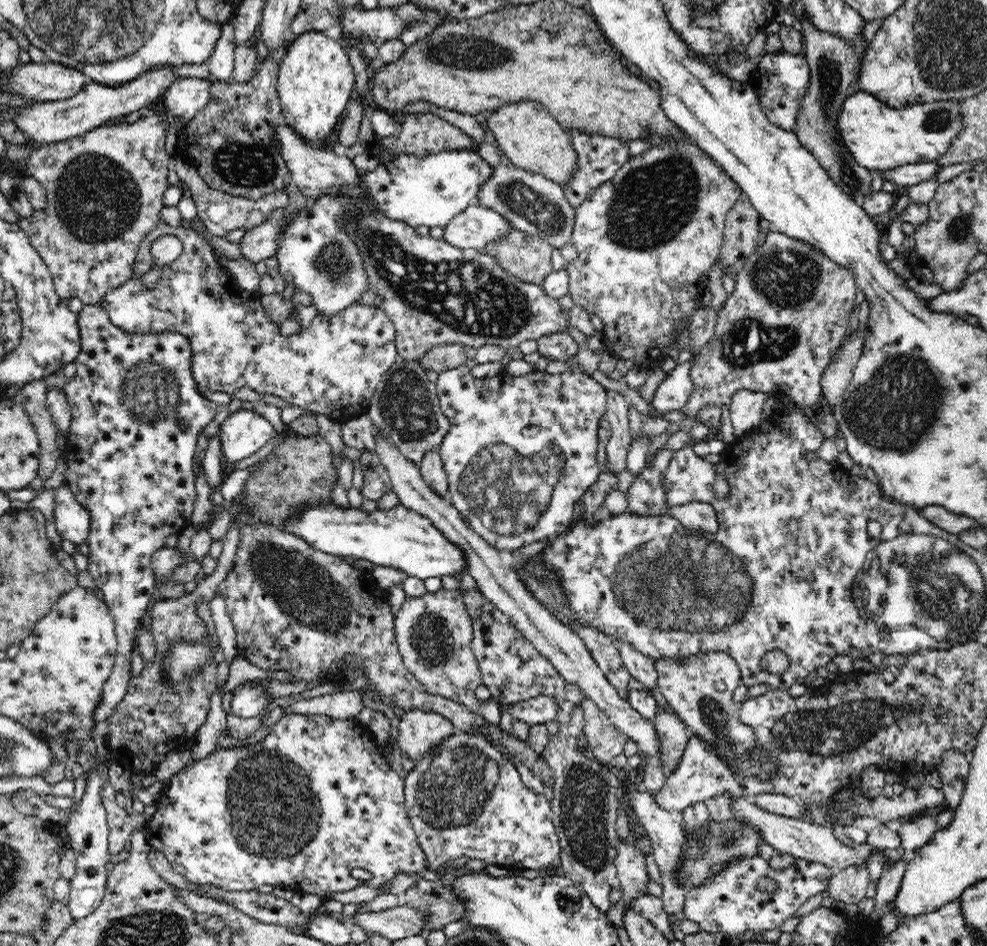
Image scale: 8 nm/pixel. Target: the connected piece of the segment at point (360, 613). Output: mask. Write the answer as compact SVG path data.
M258 522L254 526L250 523L248 526L241 526L239 534L241 540L236 549L234 564L216 592L216 596L226 600L226 610L236 633L237 655L261 670L284 670L292 672L294 680L298 682L310 682L316 680L320 674L330 680L332 674L326 676L326 672L334 666L334 662L342 660L344 656L350 658L352 654L348 664L364 666L364 676L372 680L372 684L381 694L388 696L396 707L399 706L404 711L412 710L413 707L435 711L436 714L444 715L457 732L470 732L473 728L487 730L495 743L503 746L504 753L518 758L540 778L544 786L553 787L552 769L526 741L519 739L514 732L506 732L498 724L488 724L485 718L463 704L424 692L420 682L412 680L403 664L397 642L394 642L391 604L386 602L386 598L389 598L388 592L379 587L372 574L368 574L359 564L350 566L338 556L315 550L301 537L277 530L276 526L268 526L264 522Z

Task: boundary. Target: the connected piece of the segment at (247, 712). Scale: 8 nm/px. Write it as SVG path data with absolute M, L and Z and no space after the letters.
M244 683L233 692L232 712L242 718L256 718L266 710L272 695L260 683Z

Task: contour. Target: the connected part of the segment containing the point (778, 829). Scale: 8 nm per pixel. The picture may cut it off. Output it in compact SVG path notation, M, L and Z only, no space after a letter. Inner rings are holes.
M732 796L731 811L733 817L739 819L740 822L750 822L751 826L759 827L762 830L763 840L766 843L773 846L775 850L781 850L782 852L793 856L796 859L804 858L810 862L819 862L831 868L833 871L845 869L854 865L860 865L860 867L866 867L867 858L872 853L884 852L888 854L888 860L884 862L884 869L887 869L897 859L897 854L890 850L881 850L866 842L861 845L854 845L848 847L842 842L838 841L835 837L835 833L831 827L817 825L816 823L809 823L808 821L802 821L802 819L794 819L784 815L779 815L773 812L768 812L756 804L750 804L746 802L746 798L739 798Z

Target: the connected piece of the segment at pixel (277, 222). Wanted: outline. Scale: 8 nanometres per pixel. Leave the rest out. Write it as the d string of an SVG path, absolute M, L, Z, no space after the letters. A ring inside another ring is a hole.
M290 193L288 206L273 210L262 224L247 229L239 242L240 254L251 263L257 263L274 256L277 251L277 240L285 229L289 218L297 213L307 202L302 193Z

